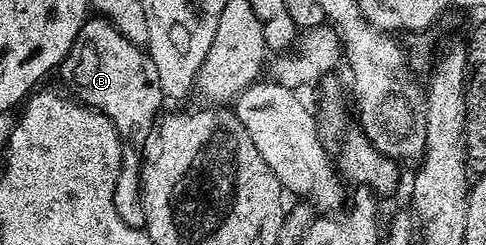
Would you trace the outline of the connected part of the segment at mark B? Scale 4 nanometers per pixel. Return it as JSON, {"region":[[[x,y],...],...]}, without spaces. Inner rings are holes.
{"region":[[[90,18],[80,34],[76,34],[72,50],[68,50],[62,59],[61,72],[63,82],[71,88],[69,91],[73,99],[85,104],[87,108],[103,112],[118,131],[125,147],[122,149],[122,169],[116,178],[114,191],[116,214],[120,214],[128,226],[145,229],[139,149],[154,131],[154,125],[158,123],[163,111],[164,97],[160,90],[160,74],[156,74],[156,62],[152,62],[149,51],[143,45],[124,38],[124,34],[109,20]]]}

